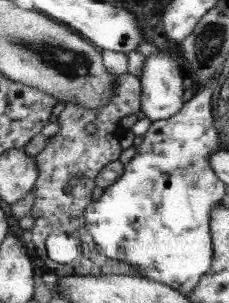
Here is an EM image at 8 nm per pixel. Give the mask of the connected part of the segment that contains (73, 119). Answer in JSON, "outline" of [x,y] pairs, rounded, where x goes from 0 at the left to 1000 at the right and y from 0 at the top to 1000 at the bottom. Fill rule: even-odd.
{"outline":[[[546,244],[502,264],[502,310],[463,347],[424,360],[367,360],[345,340],[301,333],[249,389],[262,422],[253,436],[214,452],[205,482],[153,525],[166,554],[166,584],[148,607],[148,677],[135,686],[148,713],[148,743],[135,756],[140,802],[153,809],[148,838],[240,901],[240,911],[310,908],[611,908],[616,894],[555,861],[515,861],[463,848],[415,805],[415,792],[380,759],[376,690],[402,663],[410,591],[454,545],[524,518],[524,469],[507,459],[498,432],[524,416],[524,396],[555,380],[598,376],[616,366],[616,267],[607,254]],[[384,406],[419,413],[419,436],[384,442],[367,419]],[[227,769],[288,769],[332,782],[371,815],[362,848],[332,855],[319,871],[262,871],[210,851],[201,835],[201,789]]]}

